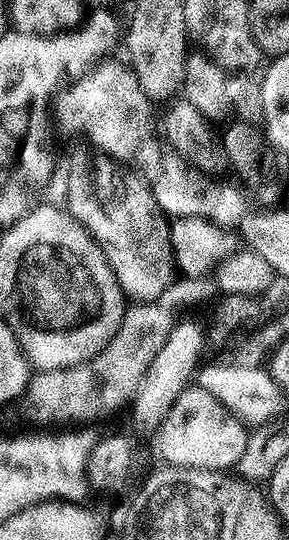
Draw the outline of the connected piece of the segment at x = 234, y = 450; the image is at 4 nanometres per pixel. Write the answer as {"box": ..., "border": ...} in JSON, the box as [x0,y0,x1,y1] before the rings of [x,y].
{"box":[155,385,249,472],"border":[[[190,385],[175,397],[175,405],[167,409],[167,417],[163,417],[158,425],[155,438],[162,464],[228,472],[236,468],[239,457],[243,455],[249,431],[211,393],[198,385]]]}

